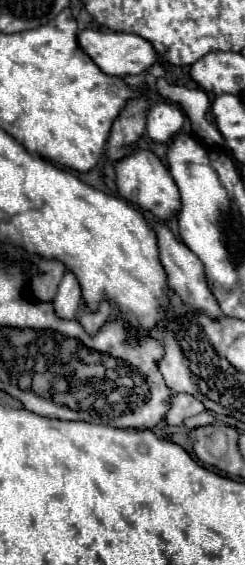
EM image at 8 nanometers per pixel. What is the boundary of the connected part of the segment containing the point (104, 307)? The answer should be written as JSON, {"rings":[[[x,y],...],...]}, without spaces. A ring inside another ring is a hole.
{"rings":[[[104,300],[96,312],[82,312],[80,318],[78,318],[78,322],[82,324],[82,328],[84,328],[90,336],[94,336],[110,318],[112,318],[112,308],[110,308],[110,304]]]}

